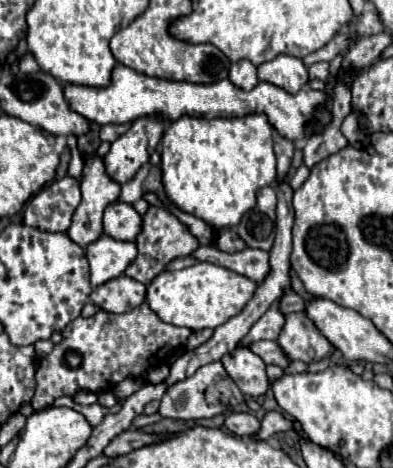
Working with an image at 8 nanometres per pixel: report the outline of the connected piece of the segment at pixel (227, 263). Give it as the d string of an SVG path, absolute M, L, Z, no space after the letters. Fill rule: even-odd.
M209 244L209 246L199 246L193 252L193 256L203 262L225 266L225 268L229 268L237 274L243 274L255 282L261 282L269 272L269 254L261 252L259 248L245 248L241 252L229 254L229 252L217 250L213 244Z

